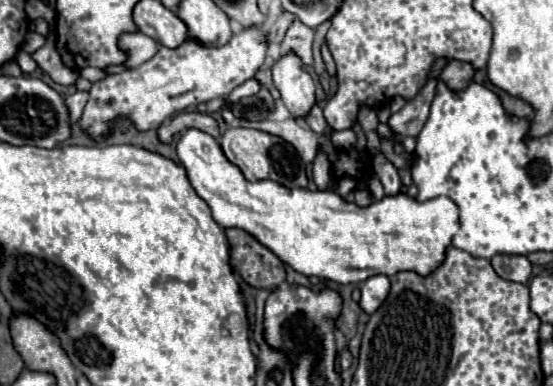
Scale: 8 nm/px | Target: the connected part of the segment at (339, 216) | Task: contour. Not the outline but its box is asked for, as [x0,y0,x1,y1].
[177,129,459,283]

